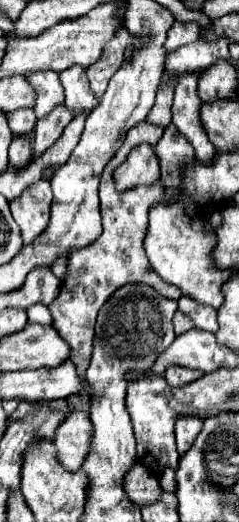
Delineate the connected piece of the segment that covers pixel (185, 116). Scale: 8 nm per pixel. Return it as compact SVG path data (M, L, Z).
M174 73L170 77L176 79L172 123L192 143L196 157L202 163L210 163L216 149L208 141L208 137L206 137L206 133L200 125L200 101L198 101L198 93L196 93L198 75L194 75L194 73Z

